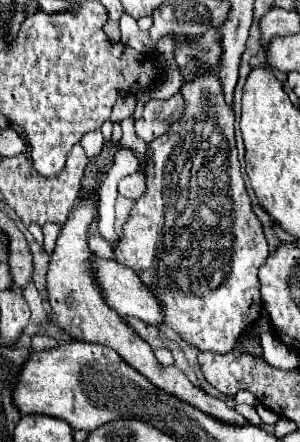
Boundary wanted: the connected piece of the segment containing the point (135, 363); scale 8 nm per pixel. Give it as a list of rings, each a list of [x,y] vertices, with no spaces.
[[[89,194],[75,204],[73,212],[69,214],[67,224],[63,224],[61,236],[57,240],[55,252],[51,254],[51,264],[49,264],[49,274],[47,274],[47,292],[49,292],[49,304],[51,304],[51,318],[71,334],[75,340],[85,340],[85,342],[95,342],[95,344],[105,344],[113,348],[129,366],[139,370],[153,386],[165,390],[167,394],[179,398],[185,404],[195,406],[197,410],[217,418],[223,424],[233,424],[233,426],[245,426],[249,424],[239,412],[229,408],[223,400],[217,400],[209,394],[205,394],[201,388],[193,386],[189,378],[175,366],[161,366],[155,360],[153,350],[145,340],[141,340],[123,320],[117,312],[113,312],[103,296],[101,290],[97,288],[93,276],[91,276],[91,264],[89,258],[93,256],[87,248],[87,228],[93,222],[95,208],[97,208],[97,194]]]

